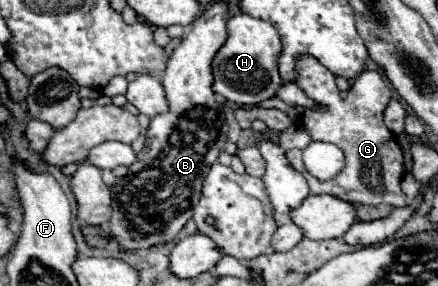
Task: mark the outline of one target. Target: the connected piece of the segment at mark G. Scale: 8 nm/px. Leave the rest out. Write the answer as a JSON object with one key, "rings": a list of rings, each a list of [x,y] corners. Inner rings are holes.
{"rings":[[[300,55],[296,59],[294,83],[310,99],[326,107],[326,111],[304,109],[304,113],[300,115],[300,125],[310,133],[312,141],[334,143],[344,151],[344,157],[346,157],[346,165],[336,177],[328,181],[318,181],[306,171],[302,163],[302,151],[290,149],[286,153],[286,159],[294,169],[298,169],[306,177],[310,185],[310,193],[328,193],[344,201],[356,203],[360,221],[374,221],[374,219],[386,217],[394,207],[406,205],[408,199],[400,191],[400,181],[404,177],[404,151],[400,143],[396,141],[394,133],[384,125],[384,109],[390,103],[392,91],[384,83],[382,75],[378,71],[362,71],[352,81],[348,97],[342,97],[336,87],[334,75],[316,57]]]}

